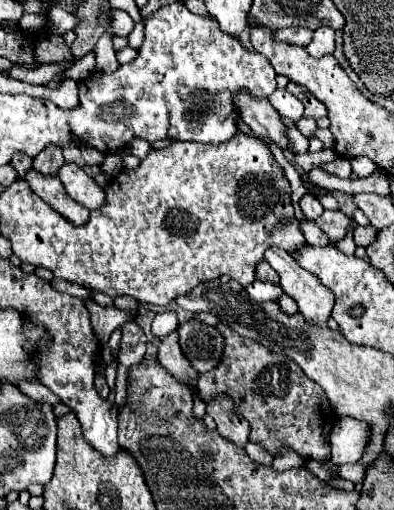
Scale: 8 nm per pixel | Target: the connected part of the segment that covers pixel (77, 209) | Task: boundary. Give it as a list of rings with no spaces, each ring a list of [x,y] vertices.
[[[32,168],[32,170],[28,170],[24,180],[32,188],[32,192],[36,192],[40,198],[44,198],[58,214],[68,218],[72,224],[80,226],[80,224],[88,222],[90,210],[66,194],[58,176],[44,176],[42,172]]]

